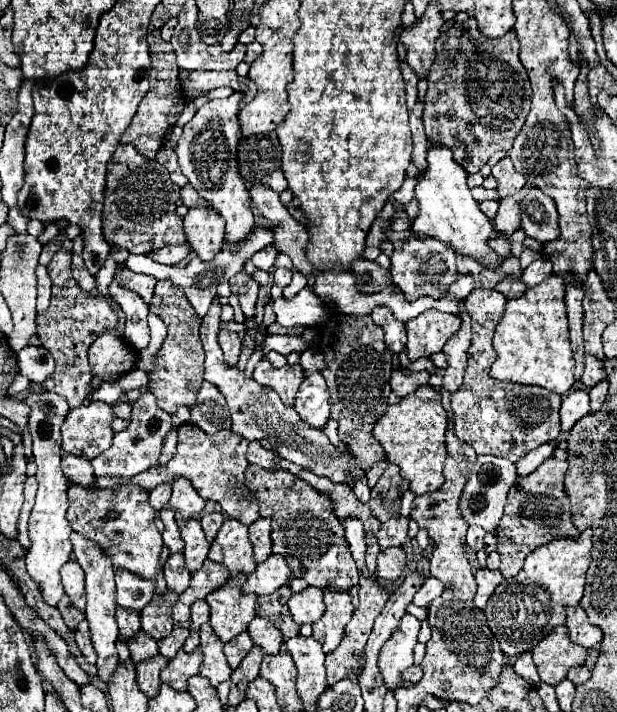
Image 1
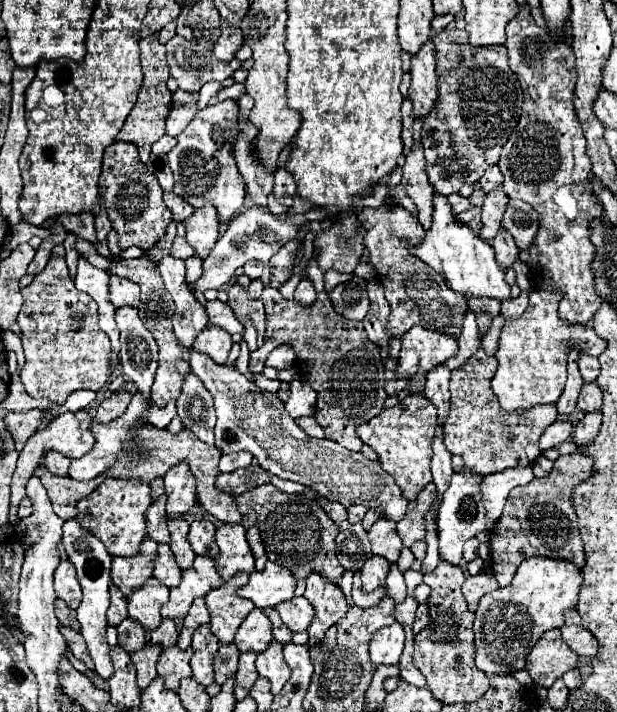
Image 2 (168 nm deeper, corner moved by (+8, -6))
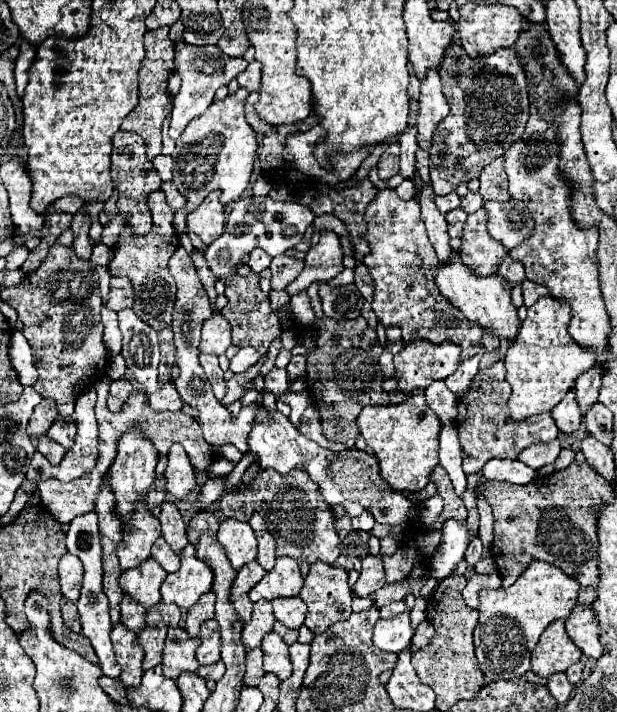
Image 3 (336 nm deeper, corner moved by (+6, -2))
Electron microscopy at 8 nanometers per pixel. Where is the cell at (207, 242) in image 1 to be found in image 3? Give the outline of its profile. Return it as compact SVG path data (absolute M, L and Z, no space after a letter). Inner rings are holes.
M210 192L204 202L188 214L188 230L198 234L204 244L212 244L220 234L224 234L226 214L224 206L220 204L220 192Z

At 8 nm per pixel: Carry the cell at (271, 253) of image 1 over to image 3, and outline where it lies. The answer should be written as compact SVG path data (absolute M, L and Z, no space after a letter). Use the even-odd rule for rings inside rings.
M256 248L256 250L252 250L252 254L248 256L248 266L252 268L252 272L260 274L262 270L266 270L266 268L270 266L270 260L272 260L272 256L268 256L268 254L264 254L264 250Z

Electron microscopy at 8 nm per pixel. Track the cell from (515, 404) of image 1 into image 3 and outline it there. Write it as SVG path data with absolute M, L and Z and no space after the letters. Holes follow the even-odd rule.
M496 362L492 368L480 370L472 380L468 394L460 398L456 428L460 434L460 442L464 448L464 472L474 474L480 472L482 466L492 458L510 458L516 460L518 454L536 442L552 442L558 438L558 428L550 416L544 412L540 416L532 416L523 421L514 421L508 414L508 398L510 386L504 380L504 362Z

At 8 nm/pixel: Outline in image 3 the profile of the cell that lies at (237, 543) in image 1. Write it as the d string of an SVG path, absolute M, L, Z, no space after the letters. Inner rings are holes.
M224 520L218 530L218 542L222 544L228 560L236 570L240 570L244 564L256 560L258 546L254 530L248 522L238 520Z

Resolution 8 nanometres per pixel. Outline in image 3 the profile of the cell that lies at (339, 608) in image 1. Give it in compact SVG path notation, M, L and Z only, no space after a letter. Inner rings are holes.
M314 562L310 566L308 576L304 578L304 586L302 586L300 598L308 606L308 614L306 614L304 626L310 628L316 634L324 632L326 628L330 628L336 622L348 620L350 614L352 614L352 610L350 610L352 590L350 590L350 584L348 584L348 572L344 568L338 568L338 566L328 566L324 562Z

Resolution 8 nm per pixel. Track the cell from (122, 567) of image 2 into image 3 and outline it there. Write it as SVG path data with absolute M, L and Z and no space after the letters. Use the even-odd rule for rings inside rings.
M146 500L140 502L140 510L132 514L132 530L122 530L122 540L118 542L116 556L122 570L136 568L150 556L150 548L160 536L160 522L148 510Z

